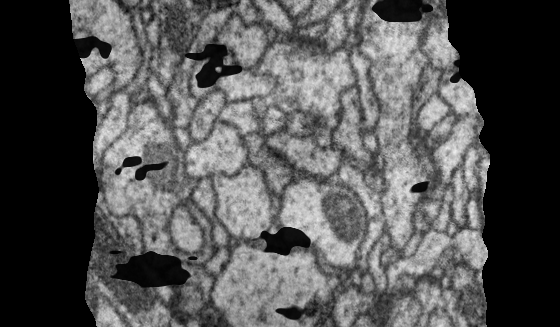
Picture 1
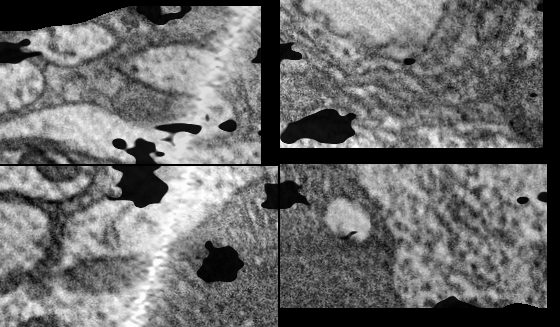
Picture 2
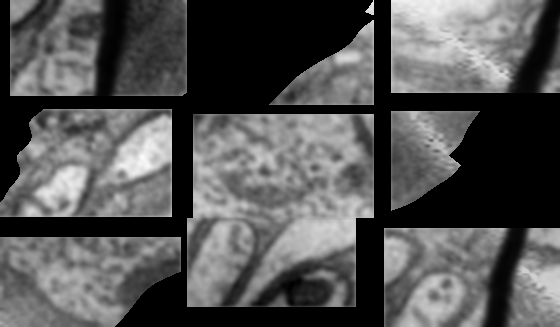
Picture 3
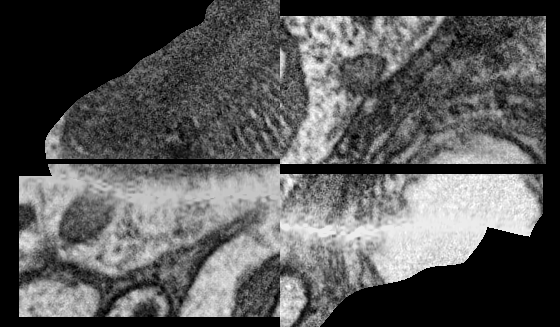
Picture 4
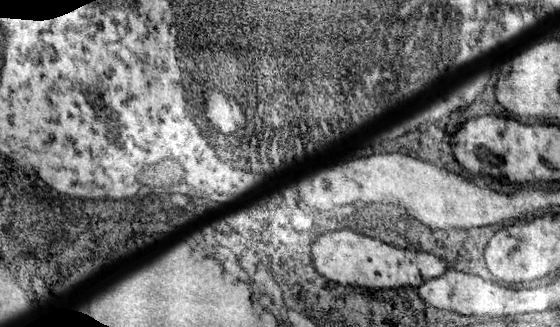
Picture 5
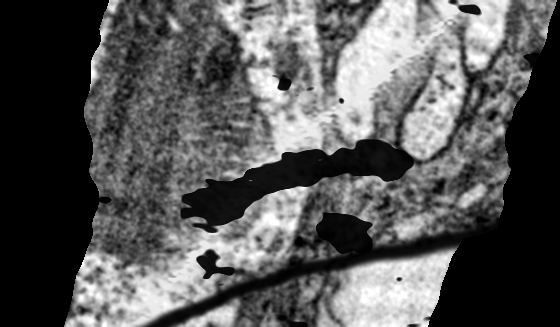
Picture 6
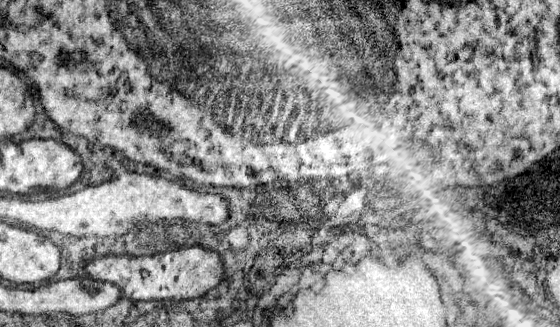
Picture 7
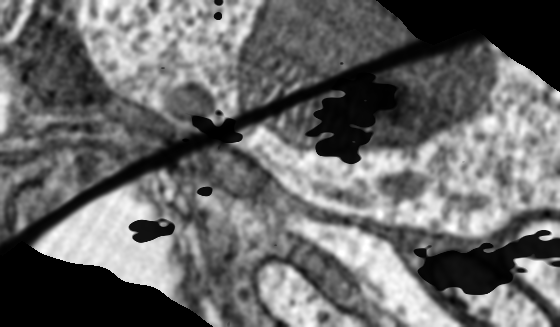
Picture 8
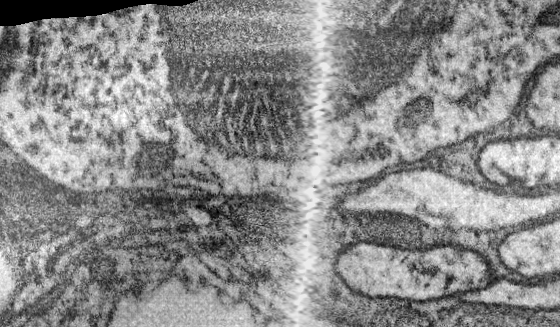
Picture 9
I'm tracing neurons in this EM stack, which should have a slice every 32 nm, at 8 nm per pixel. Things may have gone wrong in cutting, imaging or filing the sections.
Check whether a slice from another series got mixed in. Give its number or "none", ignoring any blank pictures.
1

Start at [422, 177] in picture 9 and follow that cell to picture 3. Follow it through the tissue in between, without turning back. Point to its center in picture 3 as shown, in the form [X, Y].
[317, 232]

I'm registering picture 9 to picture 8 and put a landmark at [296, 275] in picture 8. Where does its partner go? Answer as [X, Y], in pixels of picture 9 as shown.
[370, 248]

